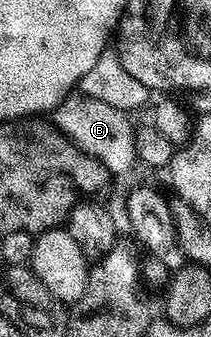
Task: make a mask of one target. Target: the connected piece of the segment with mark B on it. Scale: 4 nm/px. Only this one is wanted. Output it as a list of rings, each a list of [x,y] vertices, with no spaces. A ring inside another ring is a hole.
[[[76,91],[67,96],[54,110],[52,119],[66,137],[74,141],[86,154],[104,163],[112,175],[124,173],[137,162],[135,155],[135,126],[123,110],[103,103],[100,99]]]

